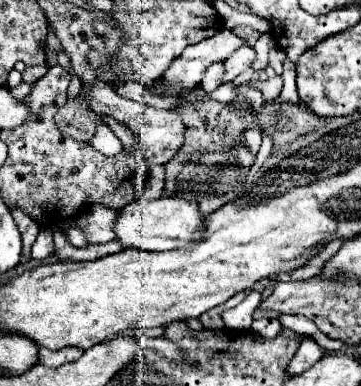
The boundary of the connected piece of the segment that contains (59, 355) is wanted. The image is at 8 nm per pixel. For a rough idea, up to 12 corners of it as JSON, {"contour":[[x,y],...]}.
{"contour":[[42,345],[40,363],[60,367],[82,357],[82,351],[50,351]]}

